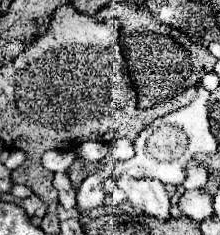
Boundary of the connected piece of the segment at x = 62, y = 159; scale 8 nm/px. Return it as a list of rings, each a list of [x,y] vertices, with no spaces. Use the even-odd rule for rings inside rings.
[[[47,151],[43,155],[43,165],[49,169],[49,171],[67,171],[71,167],[71,163],[75,161],[75,151]]]

